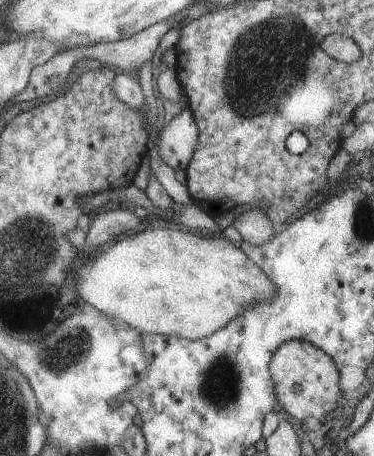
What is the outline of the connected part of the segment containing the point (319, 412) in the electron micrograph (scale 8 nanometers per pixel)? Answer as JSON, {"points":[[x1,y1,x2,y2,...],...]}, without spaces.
{"points":[[290,340,274,353,270,368,276,384,277,400,294,418,307,422,337,410,343,398,340,367,319,346,308,341]]}

